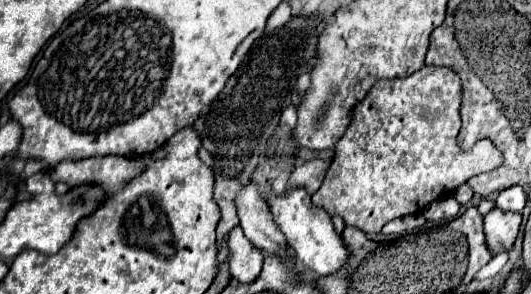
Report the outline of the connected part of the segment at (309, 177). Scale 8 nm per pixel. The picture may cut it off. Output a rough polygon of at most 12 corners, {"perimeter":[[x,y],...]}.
{"perimeter":[[313,158],[291,172],[287,188],[317,192],[331,160]]}

